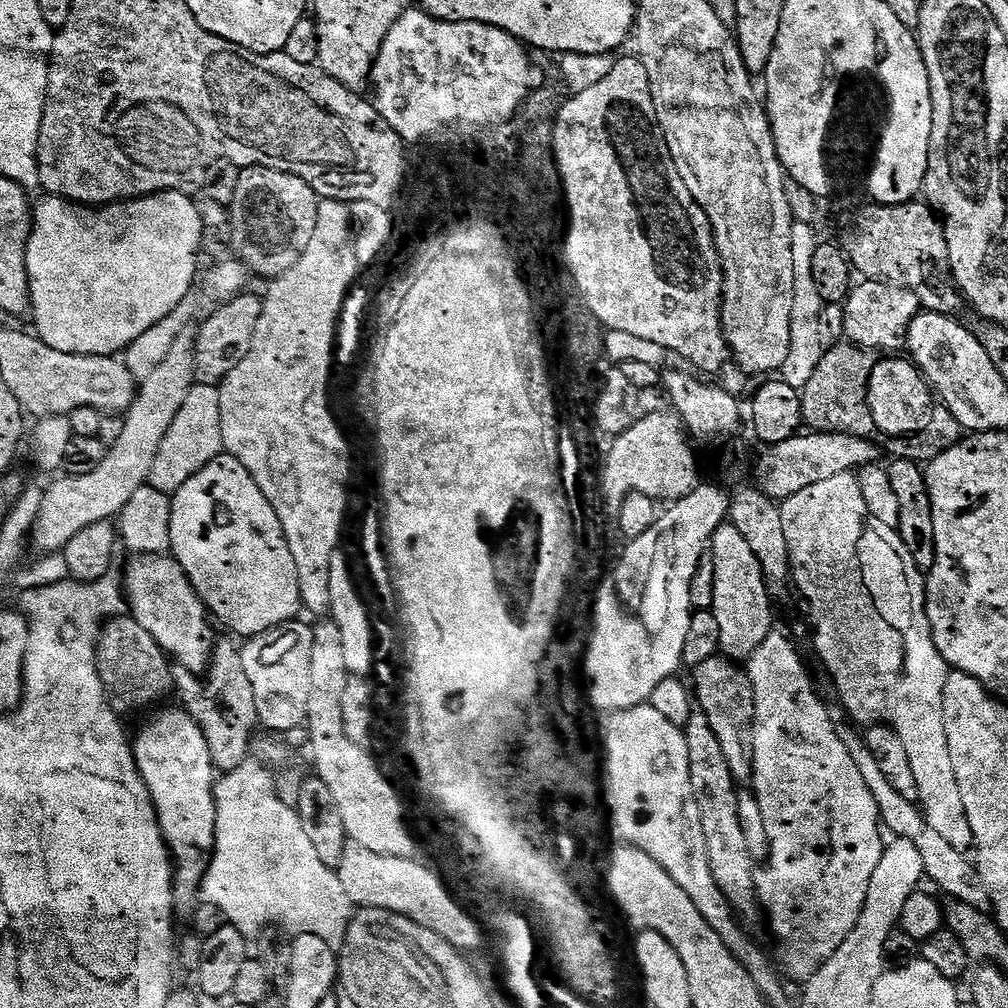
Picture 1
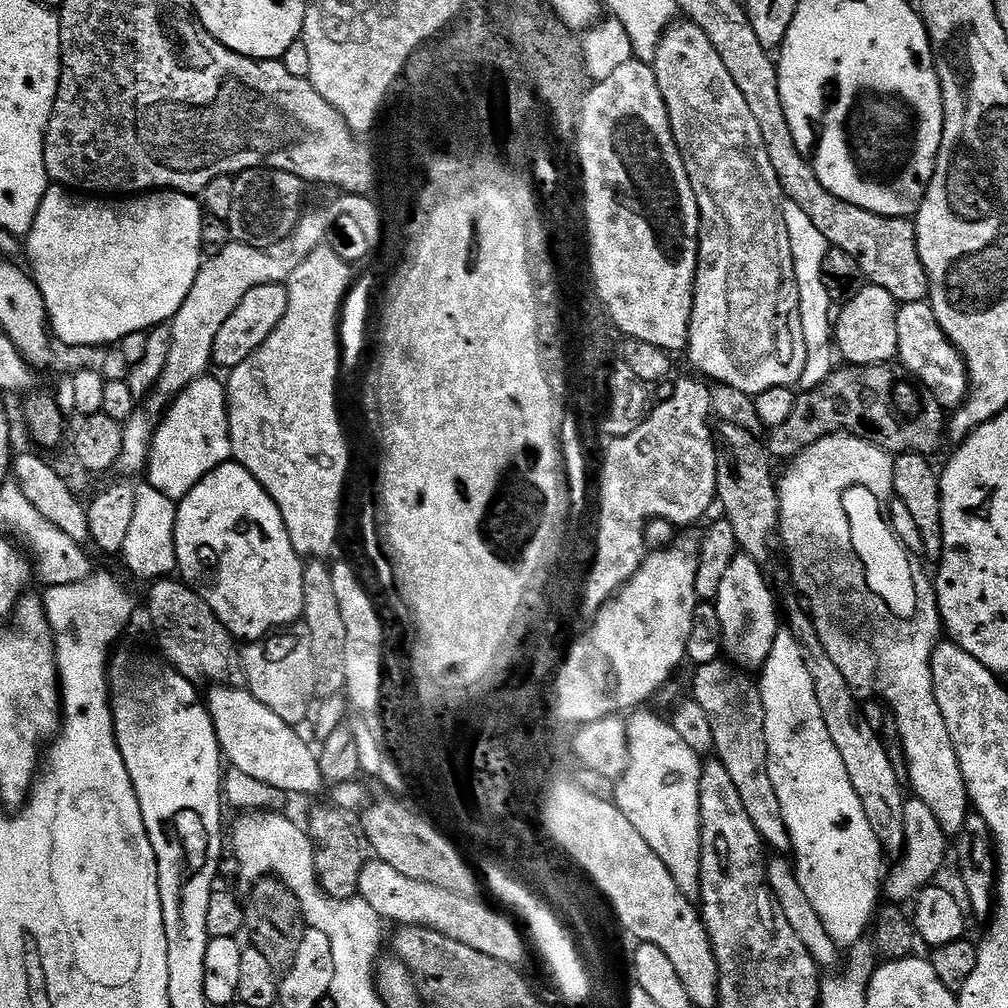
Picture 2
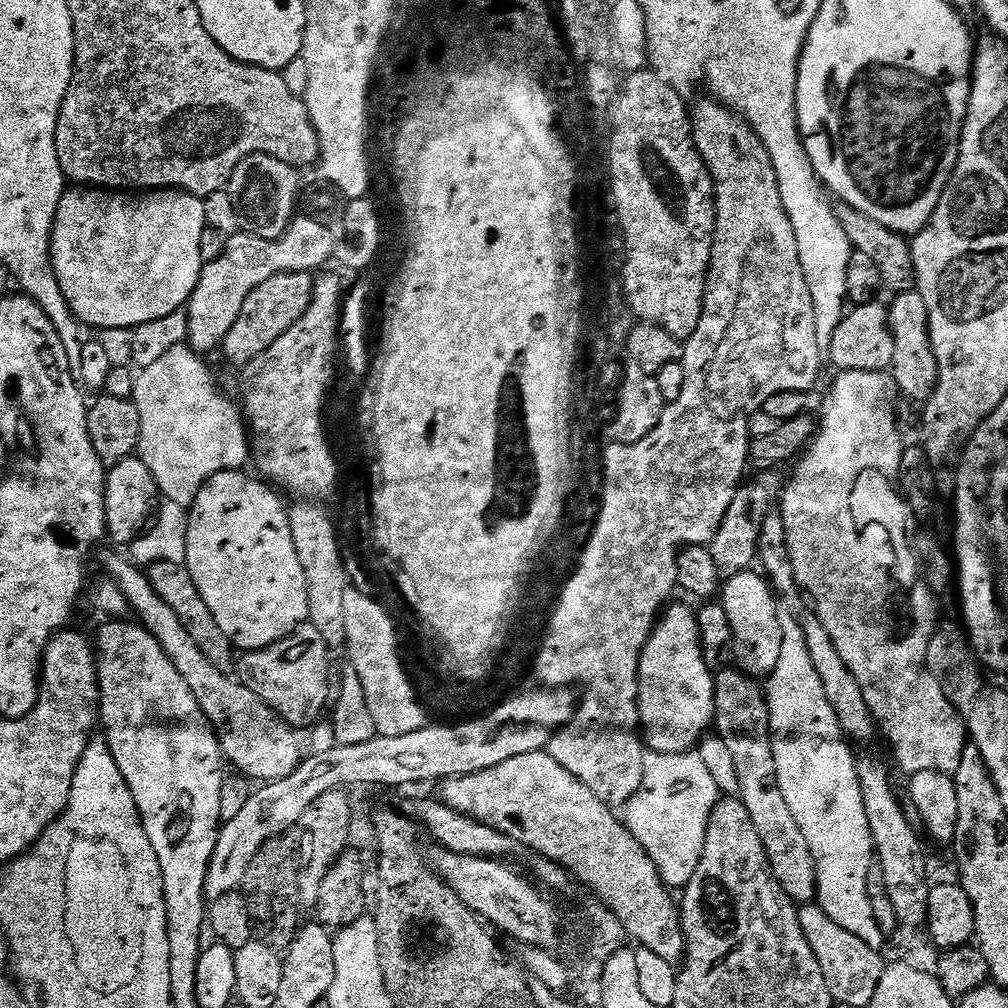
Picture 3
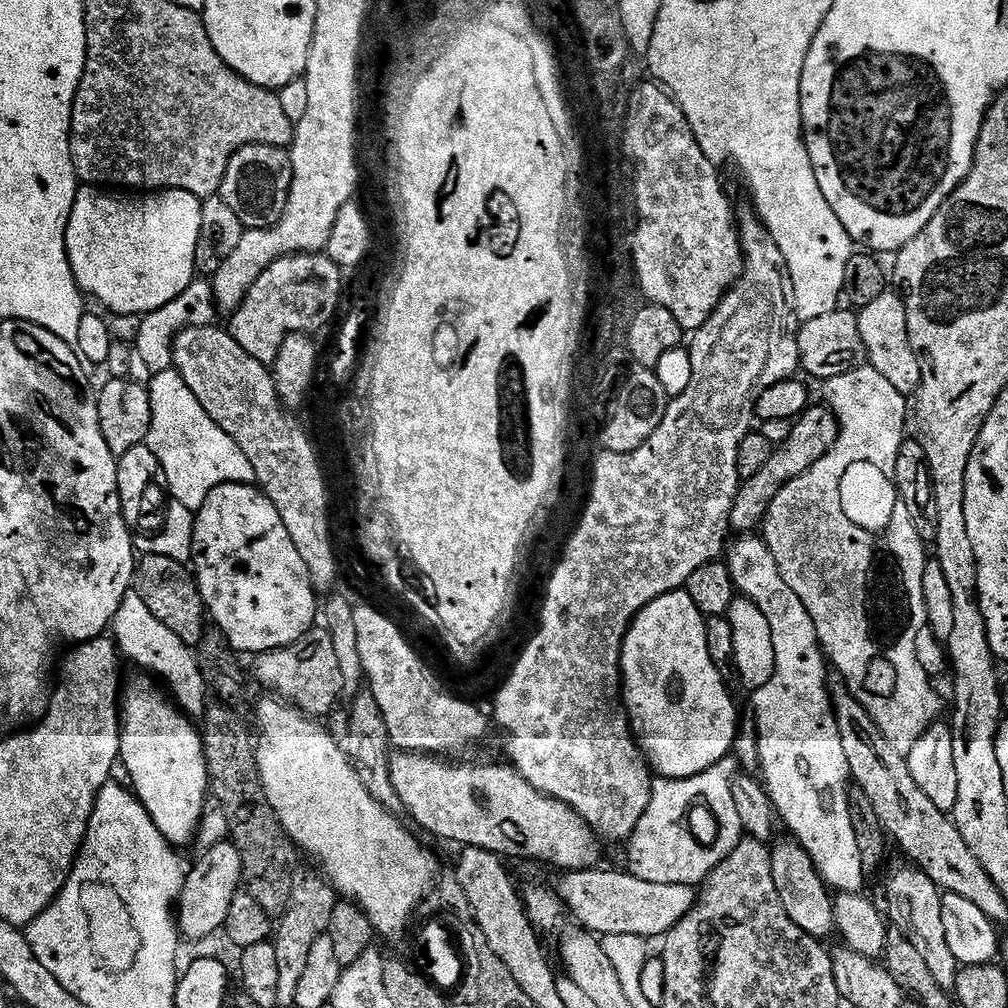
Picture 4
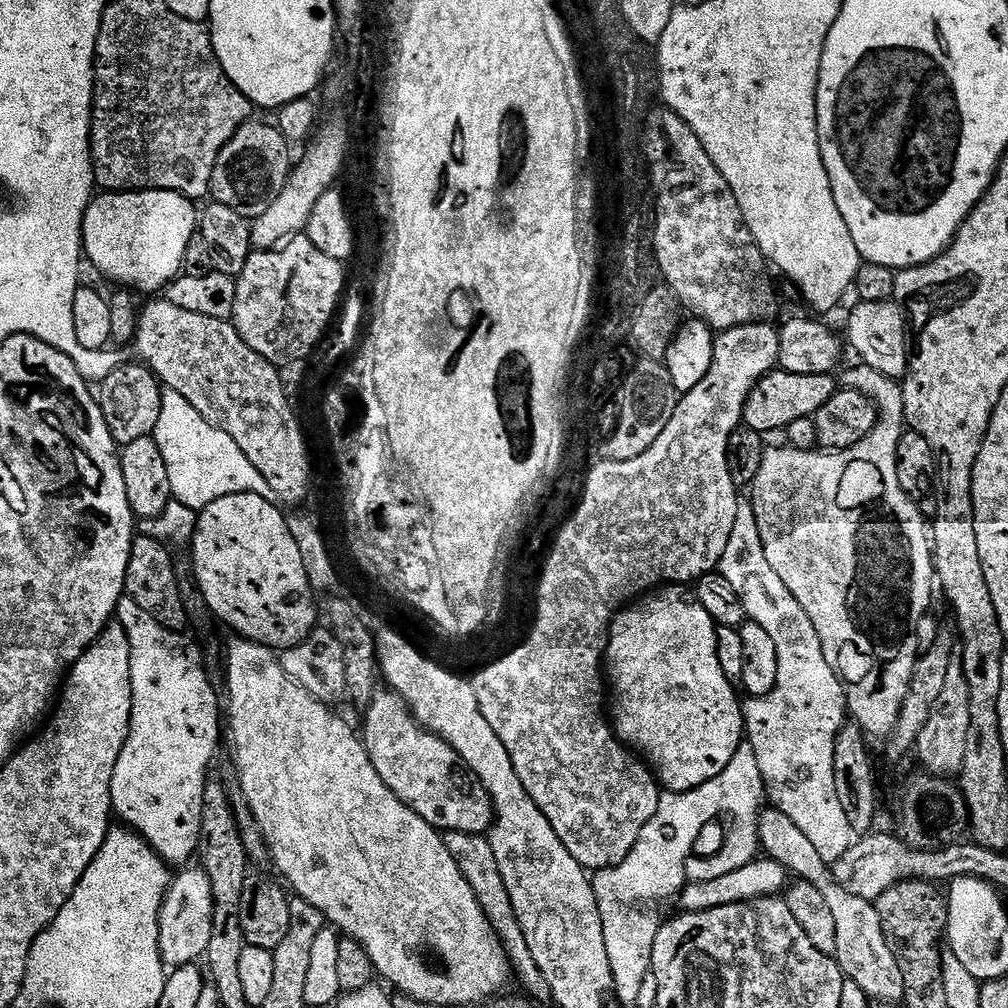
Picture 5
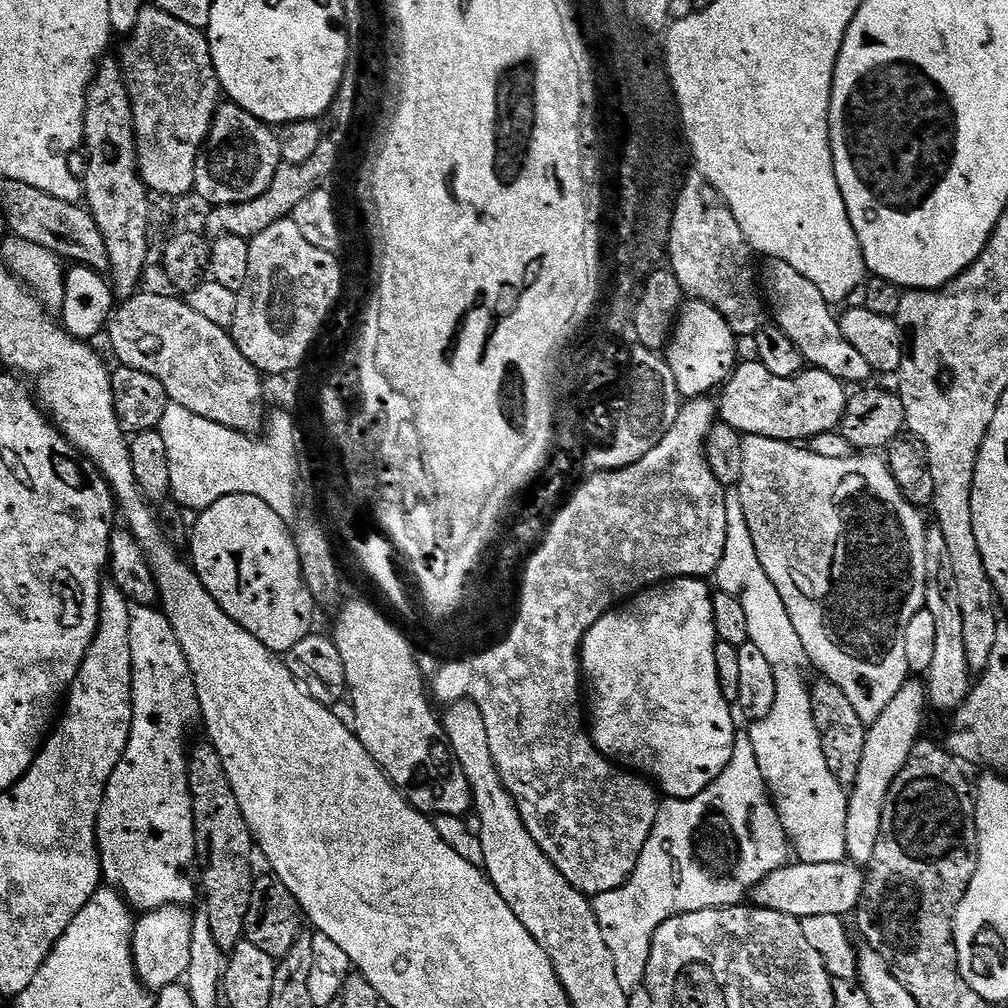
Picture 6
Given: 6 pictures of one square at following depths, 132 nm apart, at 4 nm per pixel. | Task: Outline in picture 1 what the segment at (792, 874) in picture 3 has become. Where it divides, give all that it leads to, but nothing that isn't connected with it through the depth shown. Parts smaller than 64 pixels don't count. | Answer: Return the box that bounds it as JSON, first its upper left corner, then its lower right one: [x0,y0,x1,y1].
[690,654,756,785]

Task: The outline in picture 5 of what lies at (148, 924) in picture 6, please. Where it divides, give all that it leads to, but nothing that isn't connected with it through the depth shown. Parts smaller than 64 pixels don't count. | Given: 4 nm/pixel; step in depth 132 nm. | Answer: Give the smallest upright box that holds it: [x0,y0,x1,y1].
[160,866,215,970]

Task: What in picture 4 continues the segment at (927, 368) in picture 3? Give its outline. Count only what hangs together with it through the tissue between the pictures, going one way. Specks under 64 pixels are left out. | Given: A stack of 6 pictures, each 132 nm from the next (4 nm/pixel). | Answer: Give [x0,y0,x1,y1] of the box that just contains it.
[858,290,920,398]

